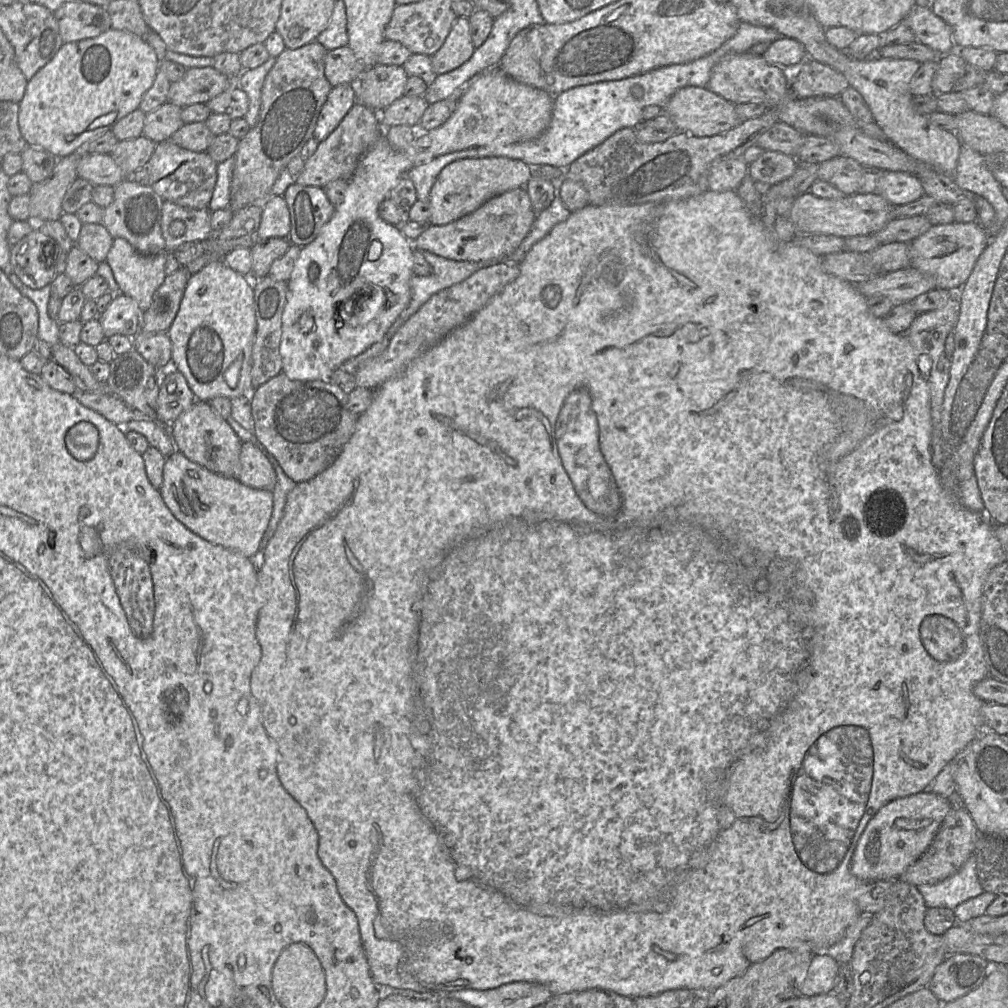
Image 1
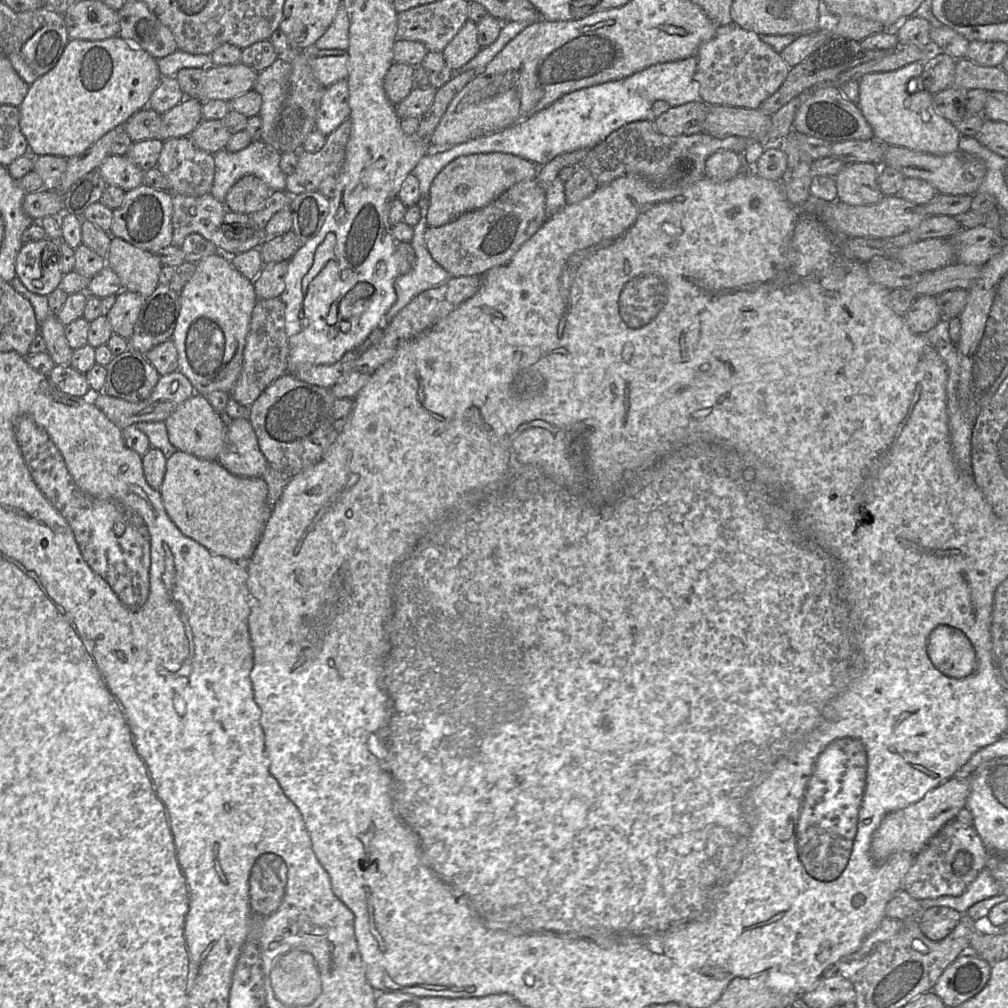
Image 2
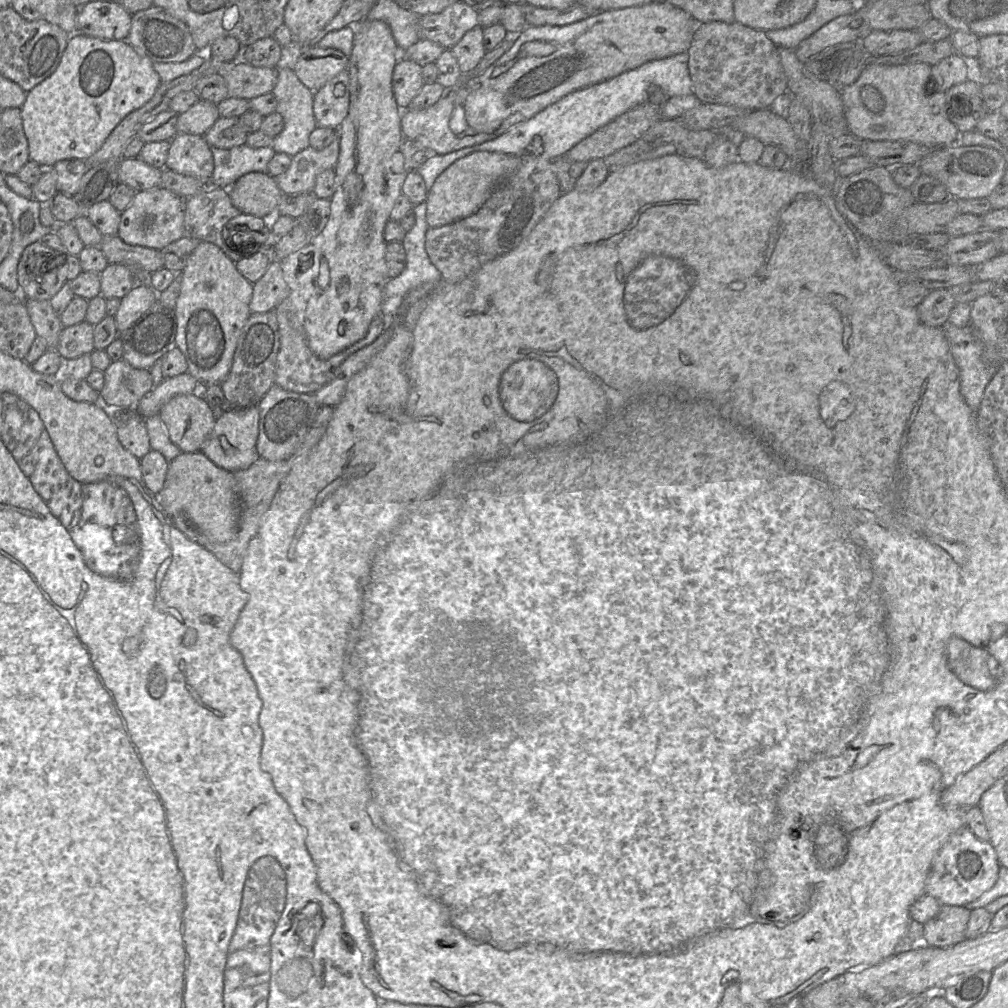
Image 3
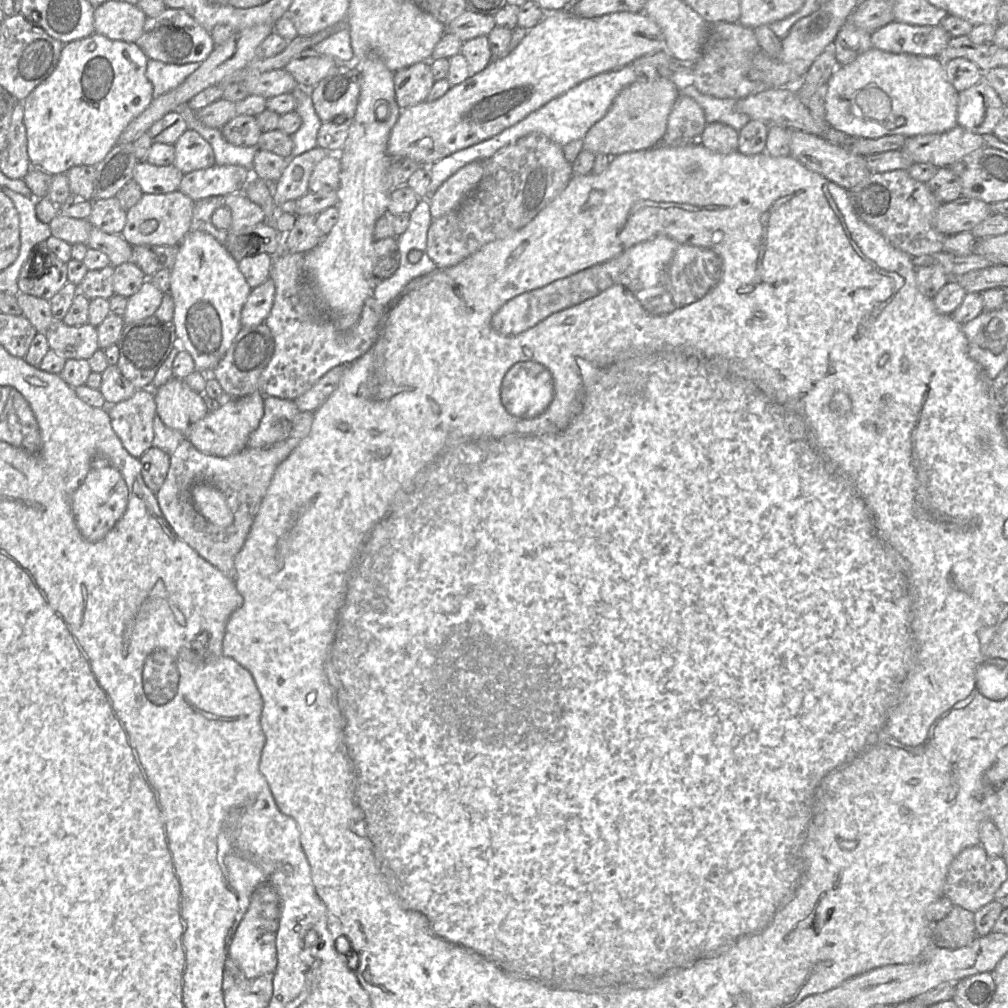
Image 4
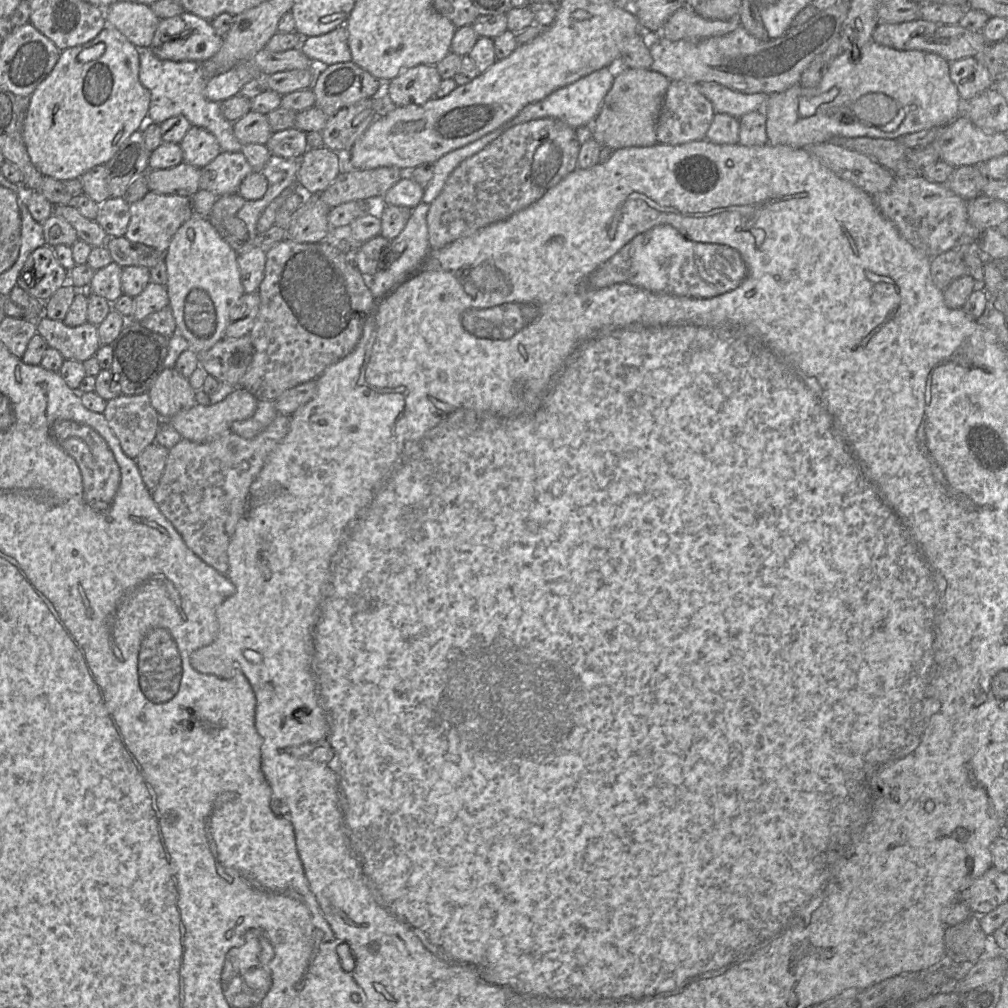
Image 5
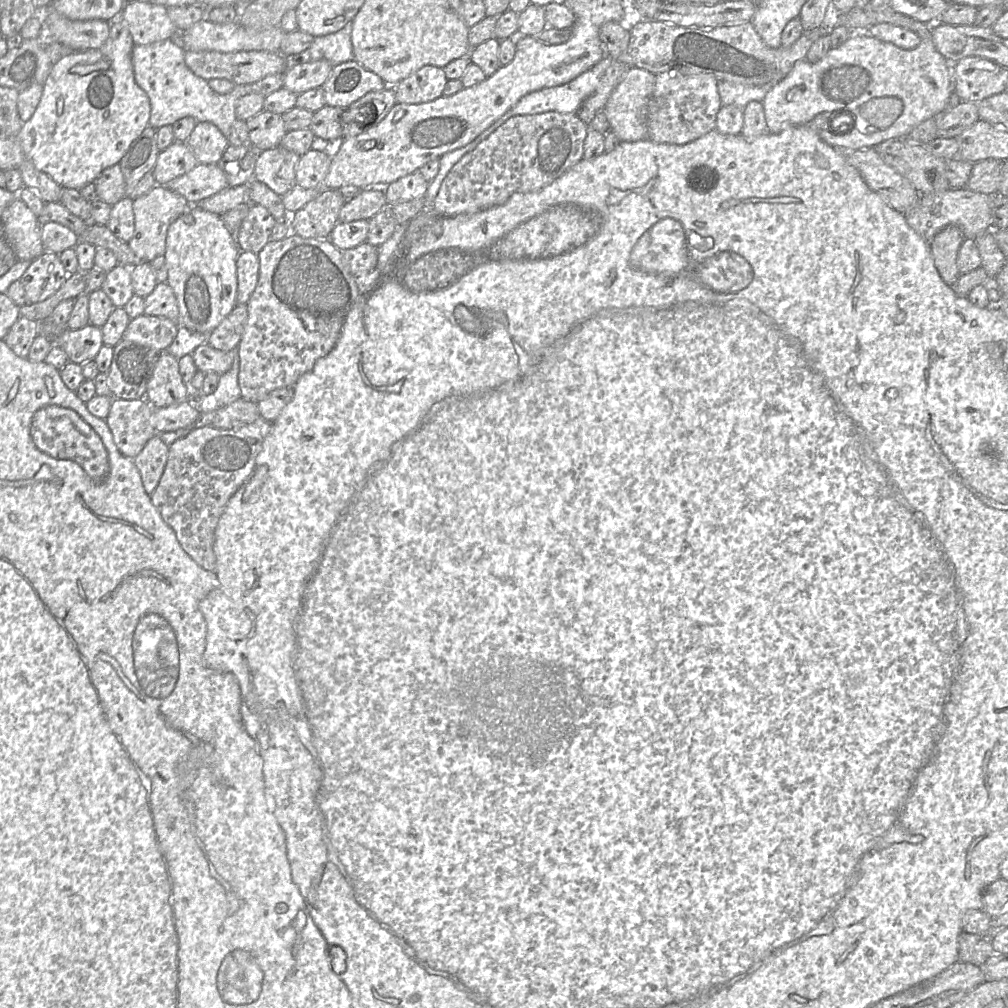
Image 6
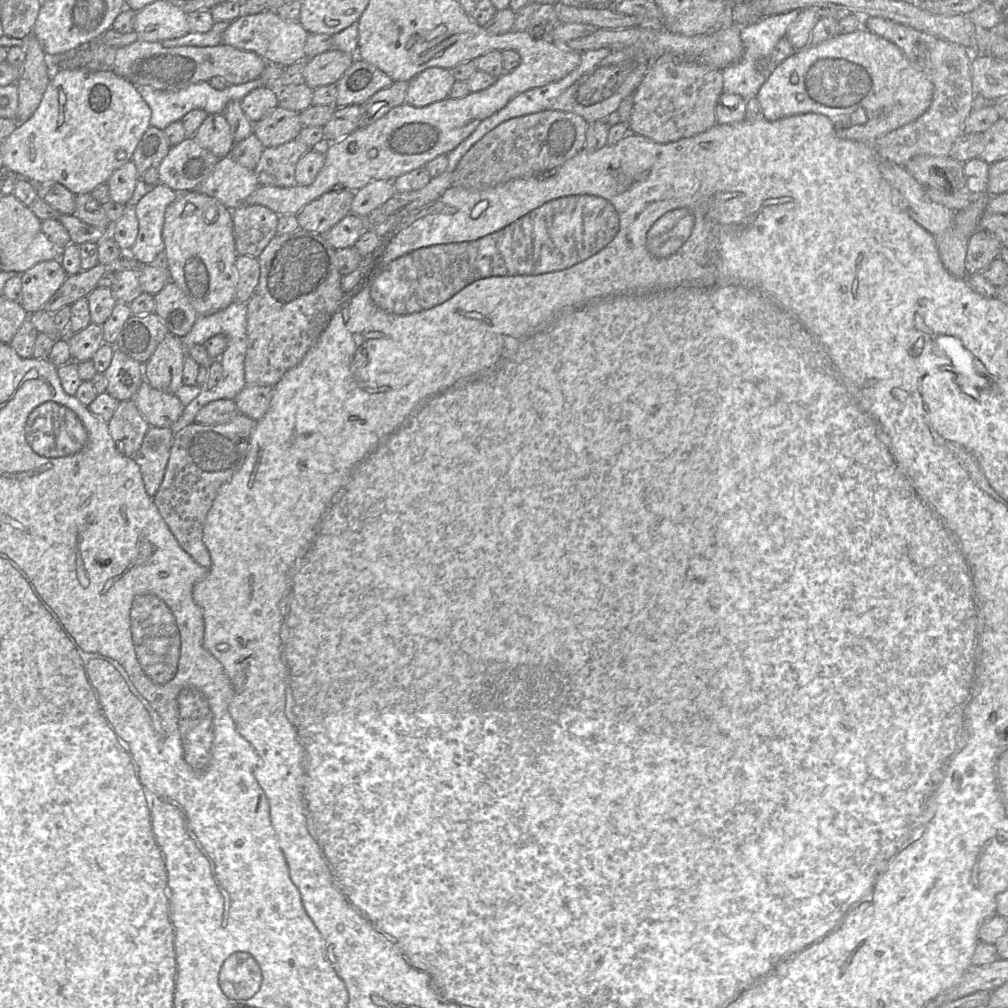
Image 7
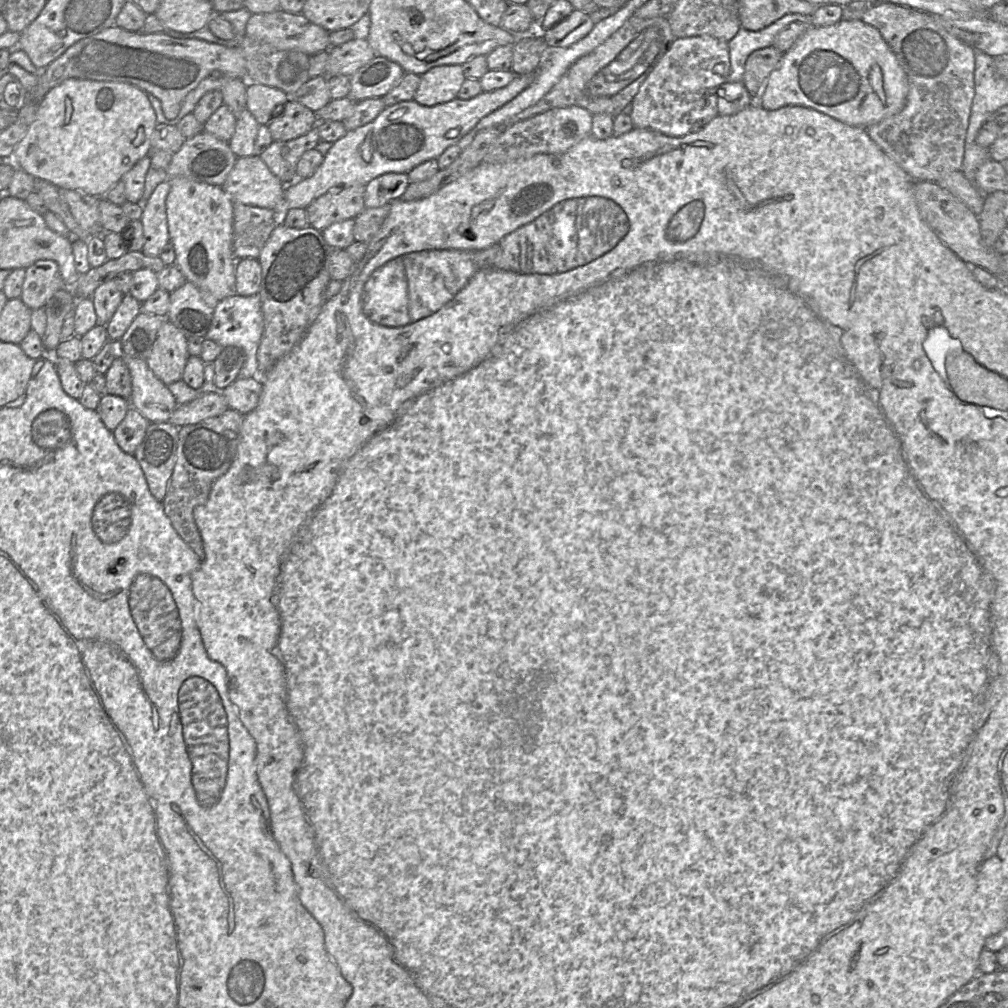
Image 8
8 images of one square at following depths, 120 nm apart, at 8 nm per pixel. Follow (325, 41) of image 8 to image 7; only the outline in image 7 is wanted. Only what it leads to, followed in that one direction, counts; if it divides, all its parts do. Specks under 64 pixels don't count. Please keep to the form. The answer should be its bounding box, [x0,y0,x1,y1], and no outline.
[222,10,308,66]

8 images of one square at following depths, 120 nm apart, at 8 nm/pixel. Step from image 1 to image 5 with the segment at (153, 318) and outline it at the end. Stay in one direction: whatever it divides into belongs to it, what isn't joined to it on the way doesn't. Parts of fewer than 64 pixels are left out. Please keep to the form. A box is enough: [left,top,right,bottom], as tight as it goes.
[110,320,169,395]

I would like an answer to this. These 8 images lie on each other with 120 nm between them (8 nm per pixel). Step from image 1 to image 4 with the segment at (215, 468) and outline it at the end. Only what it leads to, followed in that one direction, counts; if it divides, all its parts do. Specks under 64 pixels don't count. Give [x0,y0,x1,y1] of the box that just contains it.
[153,377,208,437]

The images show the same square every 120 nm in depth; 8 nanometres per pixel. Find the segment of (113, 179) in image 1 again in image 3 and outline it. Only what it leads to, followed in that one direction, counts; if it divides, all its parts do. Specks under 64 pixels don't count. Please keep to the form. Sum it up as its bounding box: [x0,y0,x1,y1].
[119,158,162,191]

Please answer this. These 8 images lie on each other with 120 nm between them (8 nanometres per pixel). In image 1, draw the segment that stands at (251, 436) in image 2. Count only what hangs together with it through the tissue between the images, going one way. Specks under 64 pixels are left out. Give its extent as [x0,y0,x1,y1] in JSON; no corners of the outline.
[237,442,276,490]

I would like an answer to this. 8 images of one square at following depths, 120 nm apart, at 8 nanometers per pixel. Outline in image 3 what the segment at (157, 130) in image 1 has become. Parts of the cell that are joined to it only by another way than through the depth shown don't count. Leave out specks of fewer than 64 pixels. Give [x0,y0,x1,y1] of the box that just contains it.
[177,99,219,136]

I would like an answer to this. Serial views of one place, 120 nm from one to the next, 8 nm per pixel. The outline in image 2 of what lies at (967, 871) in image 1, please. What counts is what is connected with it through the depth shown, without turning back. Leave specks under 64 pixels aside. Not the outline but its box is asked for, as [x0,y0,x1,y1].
[920,866,1002,914]

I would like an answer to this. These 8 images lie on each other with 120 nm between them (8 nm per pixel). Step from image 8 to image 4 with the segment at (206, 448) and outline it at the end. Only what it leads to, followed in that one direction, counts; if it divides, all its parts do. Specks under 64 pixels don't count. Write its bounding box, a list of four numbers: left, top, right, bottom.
[155,412,314,582]

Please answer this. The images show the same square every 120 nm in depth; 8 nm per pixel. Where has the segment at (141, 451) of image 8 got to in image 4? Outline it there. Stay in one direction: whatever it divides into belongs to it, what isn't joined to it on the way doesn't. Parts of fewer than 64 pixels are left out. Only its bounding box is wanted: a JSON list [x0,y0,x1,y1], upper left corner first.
[139,446,170,494]

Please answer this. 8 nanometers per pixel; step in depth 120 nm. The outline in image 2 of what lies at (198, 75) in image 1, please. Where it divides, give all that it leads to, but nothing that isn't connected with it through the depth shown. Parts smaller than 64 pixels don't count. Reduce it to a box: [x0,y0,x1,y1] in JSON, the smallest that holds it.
[195,62,259,102]

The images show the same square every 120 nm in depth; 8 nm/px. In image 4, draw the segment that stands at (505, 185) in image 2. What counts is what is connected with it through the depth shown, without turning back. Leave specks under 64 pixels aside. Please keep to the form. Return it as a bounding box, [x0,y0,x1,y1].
[428,160,484,219]

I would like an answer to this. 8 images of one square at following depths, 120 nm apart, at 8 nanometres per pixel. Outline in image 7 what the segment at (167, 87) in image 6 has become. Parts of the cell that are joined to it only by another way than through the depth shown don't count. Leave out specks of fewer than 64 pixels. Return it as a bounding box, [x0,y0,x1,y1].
[135,77,263,130]

